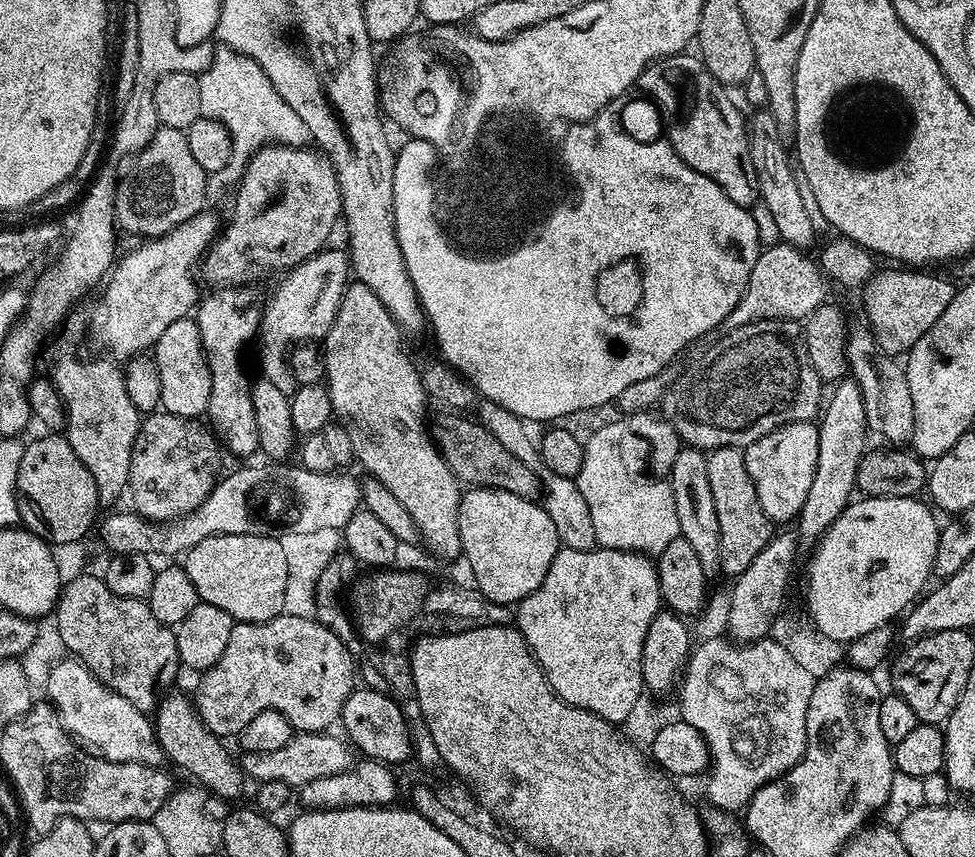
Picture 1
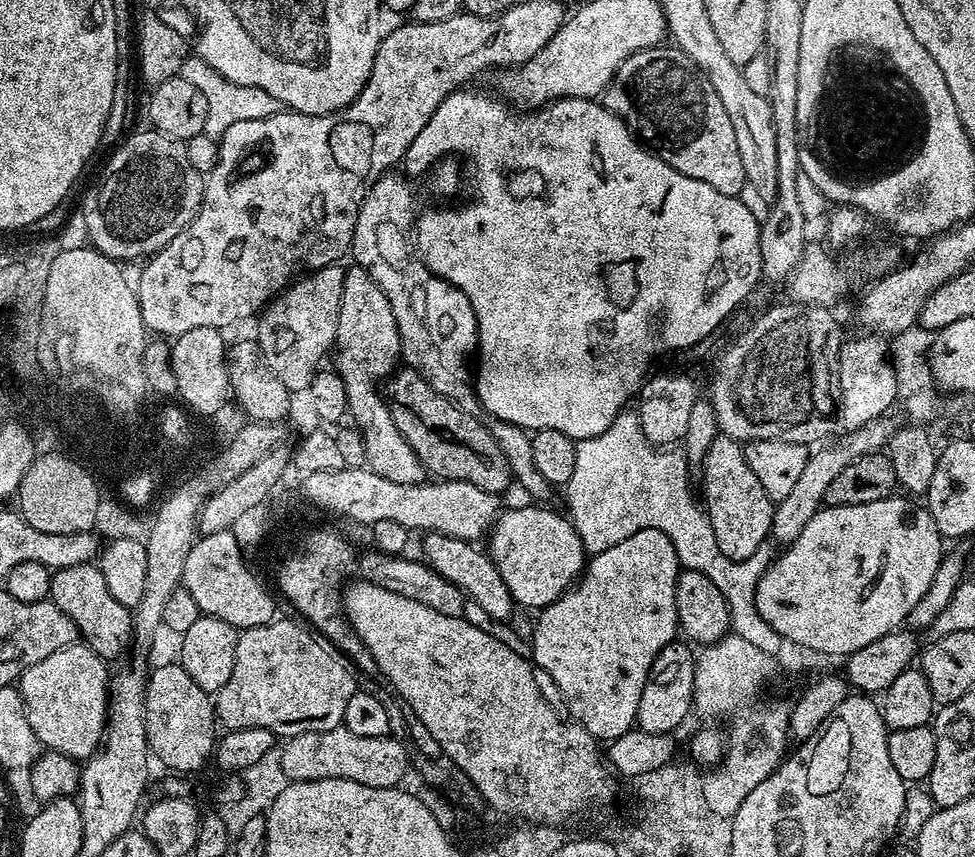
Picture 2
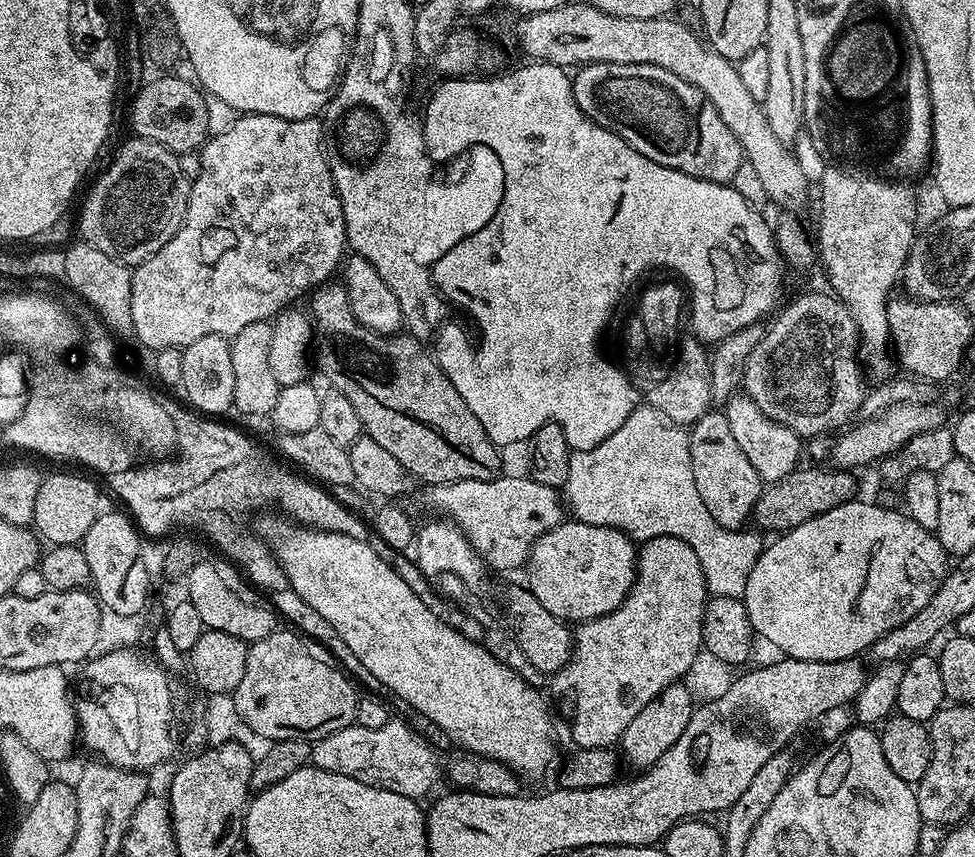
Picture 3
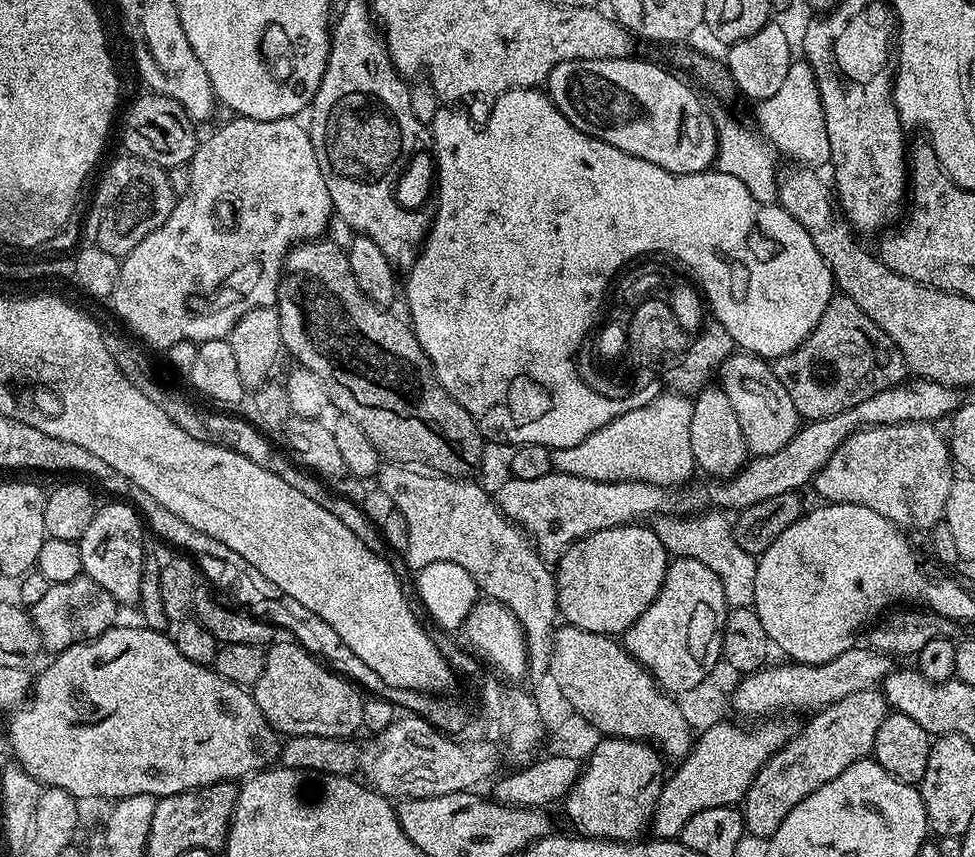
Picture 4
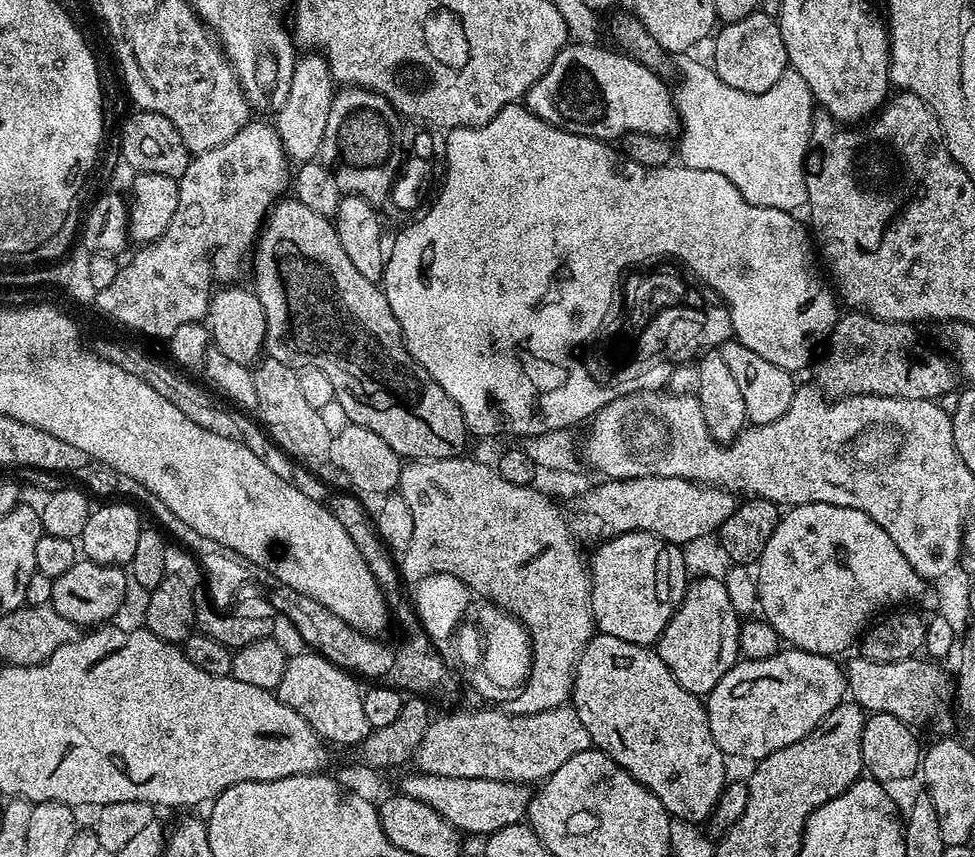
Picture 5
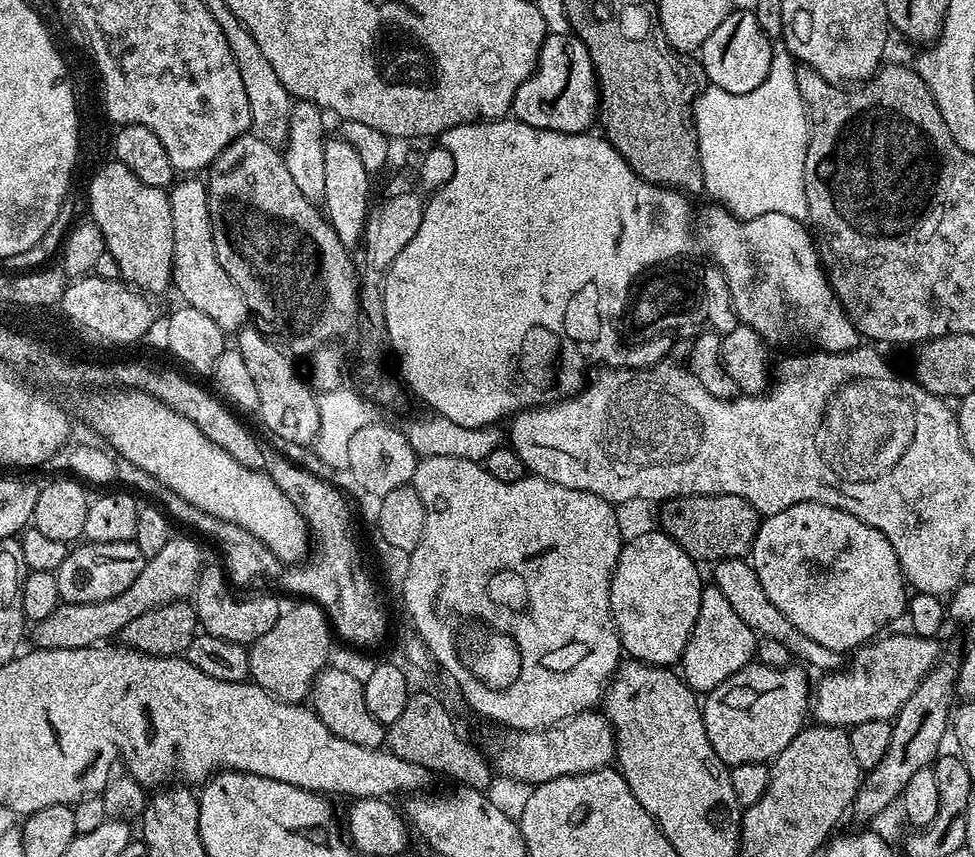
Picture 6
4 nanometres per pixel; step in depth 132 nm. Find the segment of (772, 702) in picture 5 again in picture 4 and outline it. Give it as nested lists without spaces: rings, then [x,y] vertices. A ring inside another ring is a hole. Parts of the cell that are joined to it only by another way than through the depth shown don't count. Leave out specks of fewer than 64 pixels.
[[[871,646],[860,647],[847,648],[838,658],[825,664],[773,663],[759,672],[749,672],[732,696],[732,708],[740,716],[760,716],[756,718],[771,717],[775,708],[801,708],[811,713],[846,698],[846,694],[875,688],[894,671],[893,657]]]

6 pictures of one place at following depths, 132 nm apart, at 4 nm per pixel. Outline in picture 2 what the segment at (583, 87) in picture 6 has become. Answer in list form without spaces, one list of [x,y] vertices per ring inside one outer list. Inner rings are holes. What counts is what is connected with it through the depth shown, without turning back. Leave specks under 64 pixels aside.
[[[657,46],[636,52],[614,74],[608,87],[602,93],[602,103],[617,118],[632,129],[633,133],[647,147],[678,174],[686,174],[686,178],[698,178],[698,182],[706,182],[706,186],[714,186],[722,194],[739,196],[744,185],[748,183],[746,170],[742,170],[742,154],[738,154],[738,141],[734,139],[734,126],[730,126],[730,117],[726,114],[722,102],[718,102],[718,94],[714,94],[714,86],[706,82],[706,78],[686,58],[686,54],[675,46]]]

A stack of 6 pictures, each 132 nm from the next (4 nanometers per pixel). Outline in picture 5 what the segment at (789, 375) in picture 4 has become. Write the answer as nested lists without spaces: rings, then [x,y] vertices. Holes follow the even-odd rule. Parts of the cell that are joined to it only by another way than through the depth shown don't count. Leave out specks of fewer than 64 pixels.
[[[848,310],[837,319],[832,334],[823,349],[824,357],[817,359],[816,380],[821,392],[832,398],[842,396],[893,396],[911,400],[939,401],[958,381],[958,372],[947,355],[939,356],[932,348],[924,345],[924,340],[910,324],[891,324],[889,320],[879,320],[866,312]]]

